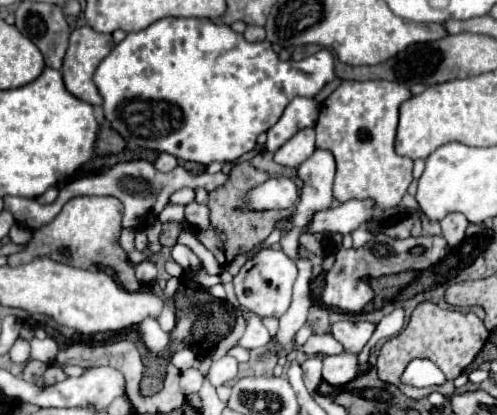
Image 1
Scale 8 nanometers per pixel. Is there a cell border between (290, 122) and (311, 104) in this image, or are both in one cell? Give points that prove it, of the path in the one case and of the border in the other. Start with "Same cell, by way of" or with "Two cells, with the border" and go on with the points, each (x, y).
Same cell, by way of (290, 108)

